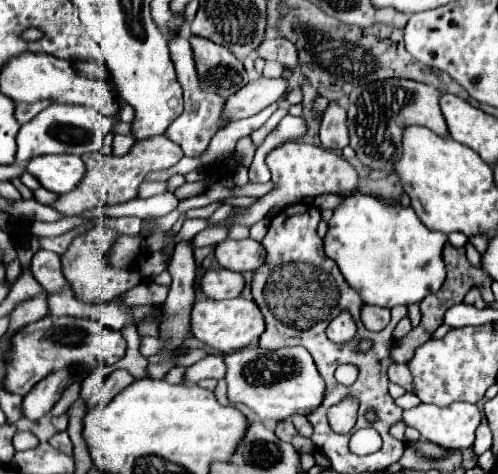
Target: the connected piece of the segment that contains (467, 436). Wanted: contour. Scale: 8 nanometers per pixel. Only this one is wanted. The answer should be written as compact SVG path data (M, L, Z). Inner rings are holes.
M421 403L415 409L409 409L403 413L403 421L415 429L419 429L419 433L437 445L443 445L447 449L459 449L465 451L473 445L475 441L475 429L481 423L481 411L477 409L477 405L471 403L451 403L449 407L437 407L437 405L427 405Z

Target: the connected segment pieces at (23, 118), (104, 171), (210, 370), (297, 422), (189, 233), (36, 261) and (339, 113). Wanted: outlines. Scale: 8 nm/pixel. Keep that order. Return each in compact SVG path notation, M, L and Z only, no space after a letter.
M41 101L41 103L35 103L35 105L27 105L27 103L17 103L17 121L19 123L27 123L29 119L33 119L41 109L45 109L49 103L47 101Z
M147 137L147 141L137 141L129 153L117 157L117 155L103 155L103 153L85 153L81 159L87 165L87 175L79 183L77 189L71 193L59 195L51 207L61 213L63 217L81 215L83 211L101 207L101 205L119 205L127 203L131 199L137 199L139 185L151 171L163 171L177 164L184 156L179 145L169 141L167 137Z
M213 353L213 355L203 357L201 361L197 361L197 363L189 365L189 367L185 367L183 383L185 383L185 385L191 385L191 383L199 383L201 379L207 379L207 377L213 377L213 379L225 377L223 355Z
M293 415L293 417L291 417L291 421L293 421L295 429L297 429L301 435L311 437L313 429L311 429L311 425L309 425L309 421L307 421L307 417L305 417L305 415Z
M185 219L185 223L183 223L179 235L177 235L173 241L175 241L175 243L177 243L179 239L191 241L191 237L195 237L199 231L203 231L203 229L207 229L207 227L211 227L207 219Z
M37 251L31 261L33 277L45 287L47 293L55 293L55 289L63 289L67 285L65 275L61 273L61 257L51 251Z
M331 101L323 113L319 137L321 137L323 147L331 149L331 151L341 151L343 147L349 145L347 111L343 107L339 107L335 101Z

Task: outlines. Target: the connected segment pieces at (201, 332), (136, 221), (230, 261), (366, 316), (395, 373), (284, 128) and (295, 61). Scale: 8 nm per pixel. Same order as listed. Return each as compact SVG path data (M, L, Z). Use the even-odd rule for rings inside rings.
M243 297L225 299L225 301L203 299L203 301L197 301L191 309L193 335L201 343L213 347L219 353L231 353L231 351L237 351L237 349L251 345L253 341L257 341L261 337L263 329L265 329L265 321L263 321L261 309L255 305L255 301L249 301Z
M119 217L119 219L113 219L111 229L115 229L121 235L139 235L141 225L143 221L139 217Z
M225 239L223 243L217 245L215 257L223 269L245 273L245 271L255 271L259 269L259 265L263 265L265 249L259 241L253 239L243 239L243 241Z
M365 305L361 311L361 319L367 329L371 331L381 331L389 323L389 309L387 307L377 307L377 305Z
M393 363L389 367L389 379L401 387L405 387L407 391L411 391L411 371L407 365L399 365L399 363Z
M287 114L279 121L275 131L271 131L267 135L265 143L279 145L285 139L301 139L305 135L307 135L307 121L303 117L293 117L293 115Z
M283 37L281 39L273 39L273 41L263 41L261 47L259 47L259 57L279 61L281 65L285 65L289 69L297 69L299 67L299 57L297 57L295 45L291 45L291 41L283 39Z

